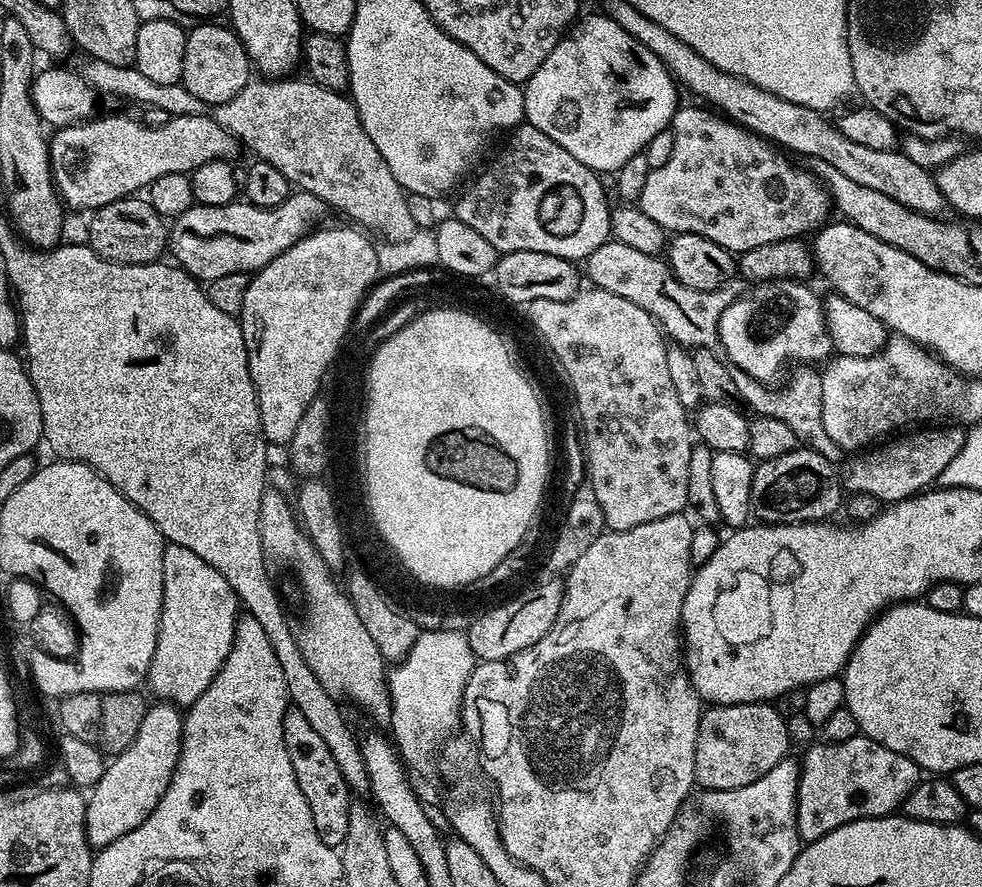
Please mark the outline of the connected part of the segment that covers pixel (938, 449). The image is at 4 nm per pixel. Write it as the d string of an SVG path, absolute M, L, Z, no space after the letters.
M924 426L877 443L867 450L857 451L843 461L843 487L849 493L873 495L882 502L915 496L917 492L931 489L939 481L942 470L946 470L948 463L958 455L958 450L962 450L965 435L965 429L960 426Z

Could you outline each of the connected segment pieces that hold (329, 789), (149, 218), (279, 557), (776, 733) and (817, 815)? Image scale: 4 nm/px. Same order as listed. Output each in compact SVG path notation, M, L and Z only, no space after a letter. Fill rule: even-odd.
M289 707L282 718L282 738L286 742L286 754L290 754L290 766L294 766L294 774L298 778L298 790L302 790L302 795L306 798L306 806L310 806L310 818L314 818L314 830L318 830L318 838L322 838L322 842L326 842L326 846L337 850L344 847L346 842L346 830L350 830L350 806L354 803L353 793L350 791L346 778L342 778L342 770L338 770L338 762L334 762L334 758L330 755L330 749L326 746L326 742L322 742L313 728L310 726L310 721L302 714L302 710L294 707Z
M133 194L123 200L115 200L91 213L86 243L99 256L119 264L155 264L168 248L165 217L155 212L147 199ZM140 199L140 200L139 200Z
M267 487L262 494L259 507L259 538L262 539L263 552L267 559L278 561L296 569L296 576L304 594L306 614L302 630L298 634L299 649L306 658L306 664L314 670L314 676L322 684L328 694L337 698L350 698L372 714L375 727L386 730L392 725L392 700L388 692L388 664L379 653L374 638L366 631L366 626L359 620L358 612L354 610L347 593L334 582L332 570L323 562L316 548L305 535L295 514L291 501L276 488Z
M772 702L763 704L713 704L703 709L694 754L696 782L701 789L738 790L758 782L789 755L788 724Z
M861 734L837 744L819 743L799 761L796 825L801 841L822 838L846 822L893 815L922 779L922 769L906 754L886 750L869 736Z

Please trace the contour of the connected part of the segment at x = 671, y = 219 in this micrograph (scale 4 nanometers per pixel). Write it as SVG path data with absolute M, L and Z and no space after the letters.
M680 106L677 107L676 113L672 115L670 130L674 134L674 154L670 154L670 159L667 160L666 166L658 166L651 169L649 177L646 178L646 186L643 187L638 201L638 207L644 211L646 218L654 218L654 222L658 222L658 226L662 226L665 233L679 234L685 232L686 234L698 234L703 240L714 242L733 254L754 250L754 246L770 246L770 242L782 242L783 240L807 237L807 232L809 234L815 233L829 219L830 197L828 190L808 171L807 167L800 165L799 168L795 164L797 161L785 155L777 145L762 139L750 129L743 128L741 124L736 124L735 121L729 120L727 116L717 114L704 106L698 107L702 108L684 108L684 106Z

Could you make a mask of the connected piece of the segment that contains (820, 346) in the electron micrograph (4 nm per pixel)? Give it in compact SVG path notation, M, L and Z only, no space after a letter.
M771 280L749 287L728 306L718 326L719 345L727 354L727 363L746 370L755 380L772 382L791 360L801 360L804 366L815 365L815 360L827 361L834 349L824 321L822 296L808 286L802 280Z

